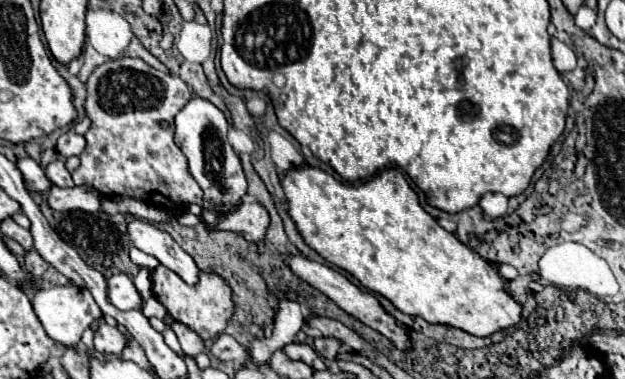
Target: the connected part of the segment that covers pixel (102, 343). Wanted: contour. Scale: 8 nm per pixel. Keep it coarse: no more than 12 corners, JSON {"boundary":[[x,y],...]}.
{"boundary":[[101,321],[95,329],[95,349],[119,355],[125,335]]}

